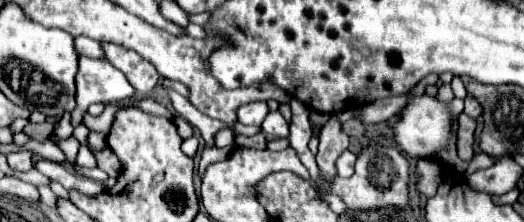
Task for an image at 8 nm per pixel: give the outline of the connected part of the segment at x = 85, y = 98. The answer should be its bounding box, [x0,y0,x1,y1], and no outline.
[71,56,135,128]

